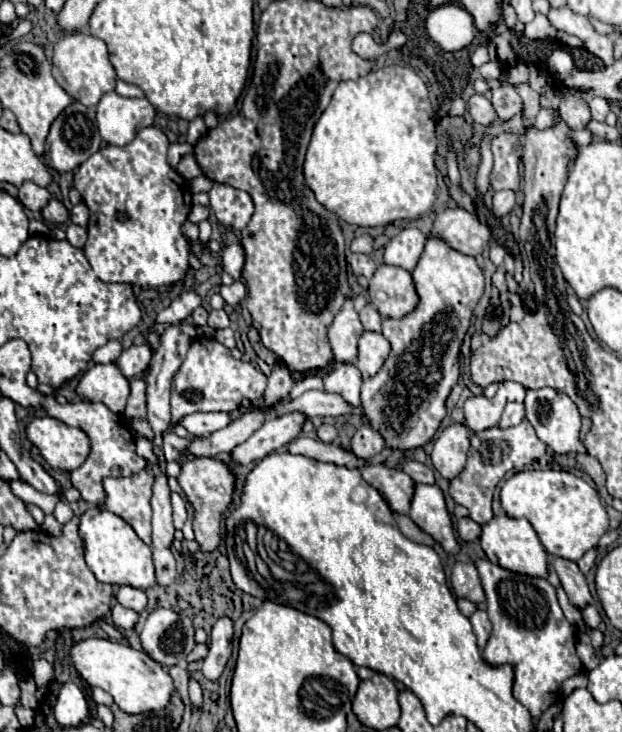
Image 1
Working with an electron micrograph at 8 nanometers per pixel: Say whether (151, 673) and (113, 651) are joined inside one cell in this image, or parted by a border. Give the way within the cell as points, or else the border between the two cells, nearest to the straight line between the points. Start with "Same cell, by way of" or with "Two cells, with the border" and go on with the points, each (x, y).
Same cell, by way of (133, 660)

